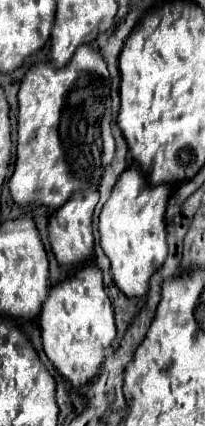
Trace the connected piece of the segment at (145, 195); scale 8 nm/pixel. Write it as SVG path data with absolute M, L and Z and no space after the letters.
M128 167L124 175L120 175L118 183L112 189L110 199L102 207L100 213L100 245L110 259L110 269L116 287L126 297L142 297L148 291L150 277L164 263L166 249L166 203L170 197L170 185L152 187L140 167Z

